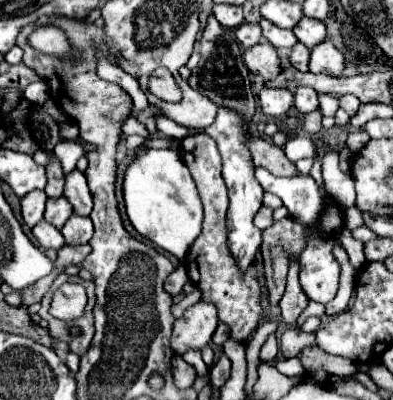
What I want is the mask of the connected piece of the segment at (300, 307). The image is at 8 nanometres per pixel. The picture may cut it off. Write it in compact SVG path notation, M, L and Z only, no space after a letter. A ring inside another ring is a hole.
M290 257L290 271L288 271L288 285L286 285L286 293L284 297L280 299L280 309L282 309L282 319L286 323L296 323L296 319L300 317L300 313L306 309L308 305L308 297L306 293L302 291L300 287L300 281L298 281L298 269L300 269L300 263L298 263L298 257Z

